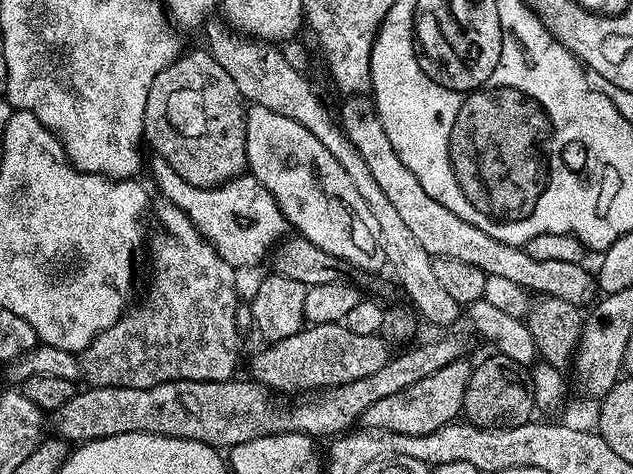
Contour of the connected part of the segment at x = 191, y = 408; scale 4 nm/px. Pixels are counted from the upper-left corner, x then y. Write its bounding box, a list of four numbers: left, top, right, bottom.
[51,336,466,450]

